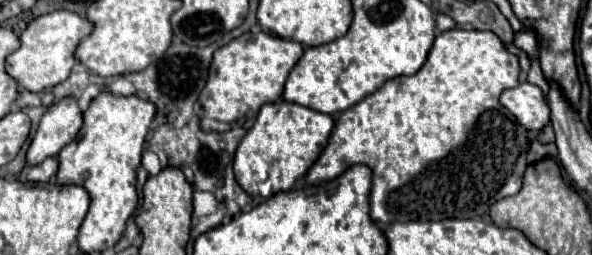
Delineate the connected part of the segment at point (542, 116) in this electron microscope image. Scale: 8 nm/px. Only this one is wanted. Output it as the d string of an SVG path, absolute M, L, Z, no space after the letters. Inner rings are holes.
M523 82L501 94L501 104L523 124L527 130L543 130L549 124L549 106L539 86Z

